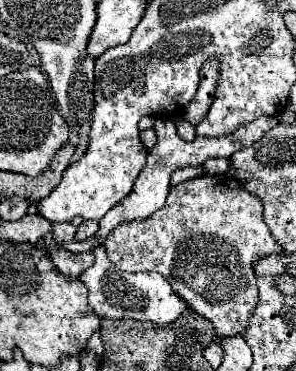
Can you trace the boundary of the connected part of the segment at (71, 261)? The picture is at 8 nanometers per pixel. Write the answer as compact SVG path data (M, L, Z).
M49 233L45 236L47 241L47 249L49 249L49 255L51 255L51 261L53 265L65 275L65 277L75 277L79 279L79 275L93 263L93 253L69 253L65 251L63 247L55 245L53 243L53 236Z

